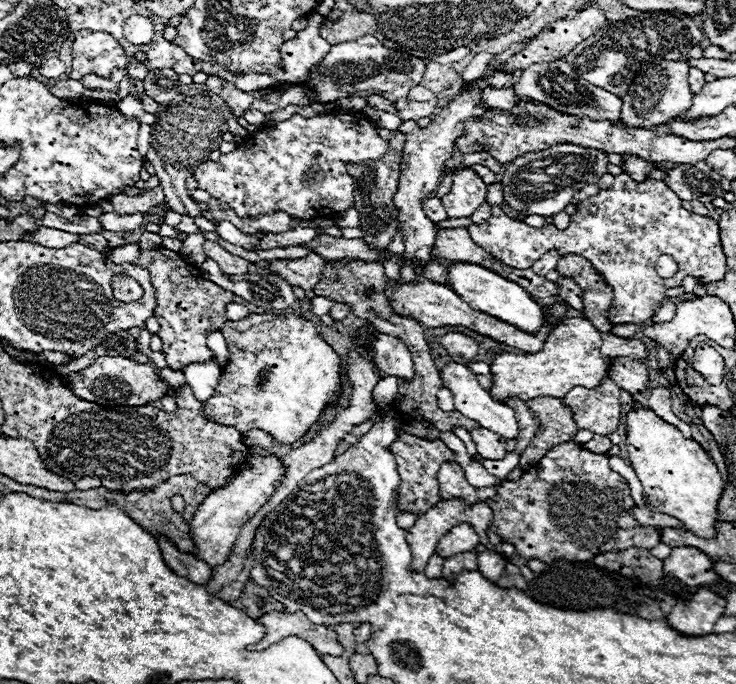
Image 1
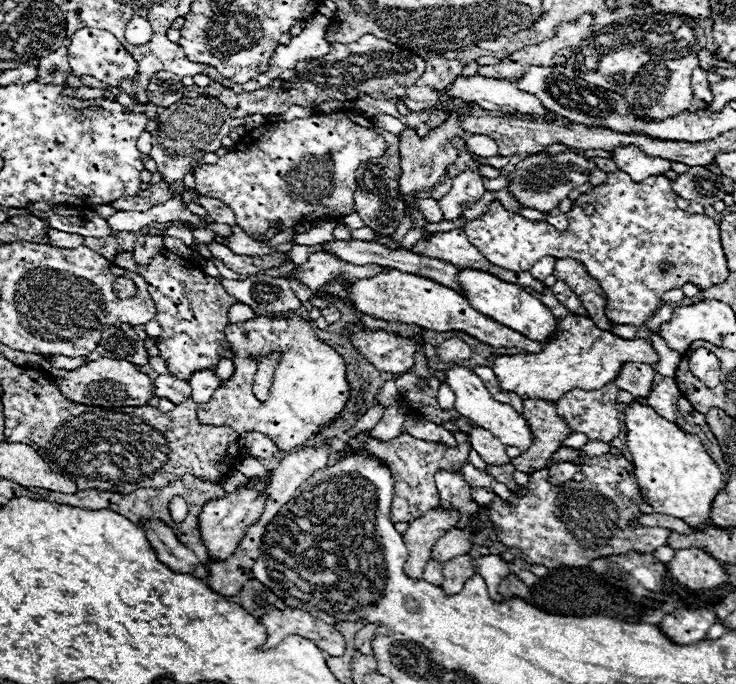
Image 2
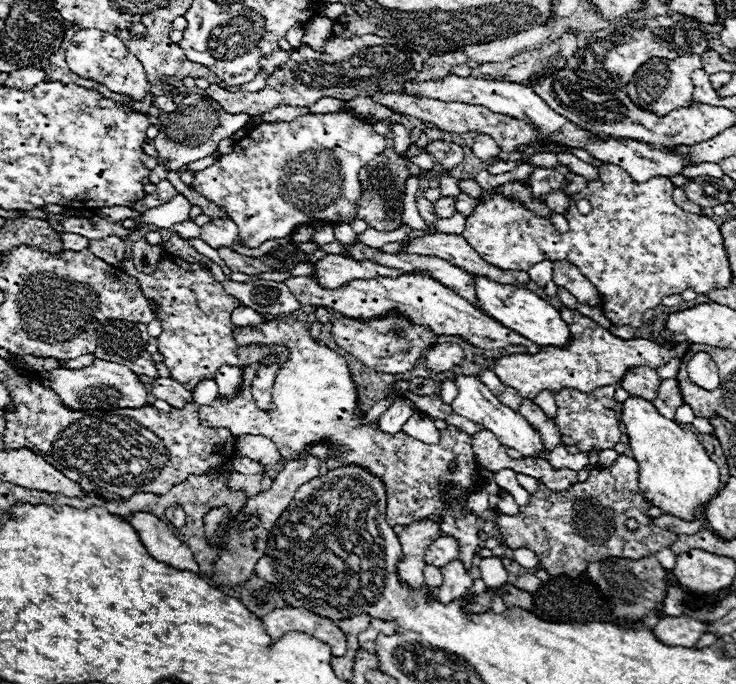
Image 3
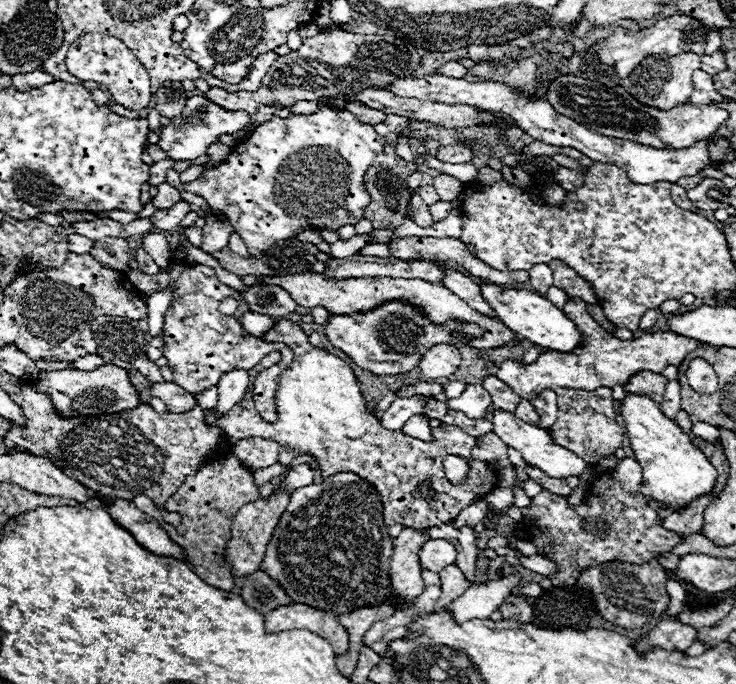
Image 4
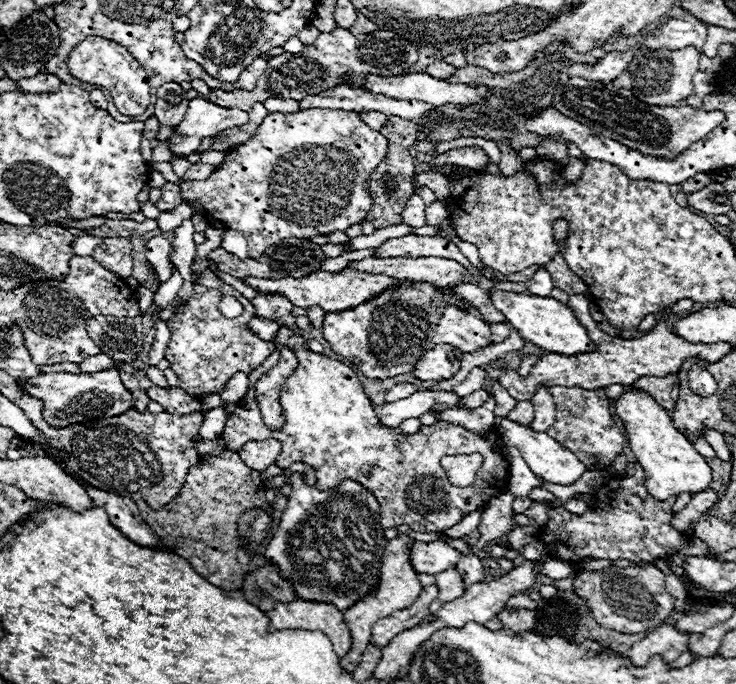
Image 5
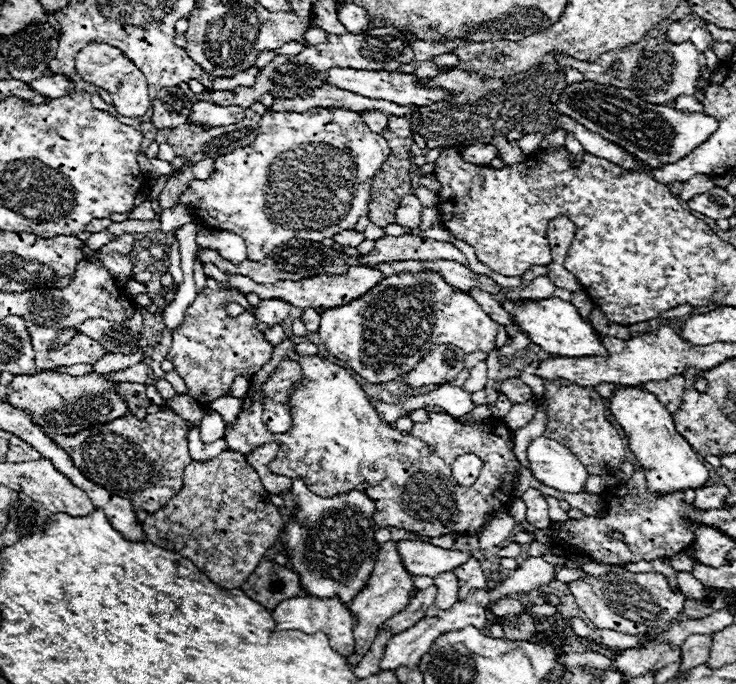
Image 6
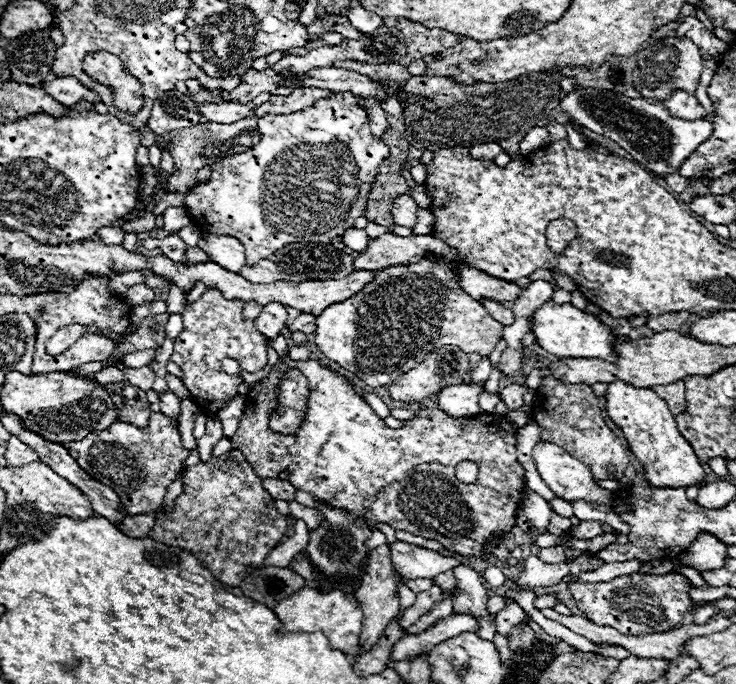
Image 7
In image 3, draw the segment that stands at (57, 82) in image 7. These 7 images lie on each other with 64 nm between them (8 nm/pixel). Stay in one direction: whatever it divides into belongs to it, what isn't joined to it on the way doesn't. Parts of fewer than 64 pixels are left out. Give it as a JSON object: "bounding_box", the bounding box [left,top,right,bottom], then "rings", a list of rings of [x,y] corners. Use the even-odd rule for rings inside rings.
{"bounding_box":[6,68,44,90],"rings":[[[24,68],[24,70],[16,70],[12,74],[8,74],[8,80],[6,80],[6,86],[12,86],[12,88],[18,88],[18,90],[28,90],[32,86],[36,86],[38,82],[44,82],[44,72],[38,70],[38,68]]]}

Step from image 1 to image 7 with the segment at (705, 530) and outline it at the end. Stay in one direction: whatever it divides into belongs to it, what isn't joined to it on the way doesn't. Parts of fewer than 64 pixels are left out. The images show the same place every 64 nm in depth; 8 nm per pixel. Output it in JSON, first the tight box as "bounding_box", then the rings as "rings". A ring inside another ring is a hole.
{"bounding_box":[606,382,706,488],"rings":[[[612,382],[606,392],[606,412],[612,418],[616,426],[622,428],[624,438],[628,442],[628,448],[638,458],[638,462],[644,466],[644,476],[650,486],[656,488],[678,488],[678,486],[700,486],[706,478],[706,472],[702,468],[700,458],[694,454],[694,448],[688,444],[688,440],[678,432],[676,420],[672,412],[668,410],[668,404],[650,388],[634,388],[624,382]]]}

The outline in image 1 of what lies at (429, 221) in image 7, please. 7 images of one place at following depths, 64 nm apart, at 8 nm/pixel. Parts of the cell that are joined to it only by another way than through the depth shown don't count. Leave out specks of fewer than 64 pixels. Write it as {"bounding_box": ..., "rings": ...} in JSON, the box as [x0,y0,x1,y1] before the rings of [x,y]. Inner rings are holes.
{"bounding_box":[442,168,486,218],"rings":[[[466,168],[454,176],[454,186],[450,194],[442,198],[442,204],[450,218],[466,218],[472,216],[474,210],[486,198],[486,184],[474,174],[474,170]]]}

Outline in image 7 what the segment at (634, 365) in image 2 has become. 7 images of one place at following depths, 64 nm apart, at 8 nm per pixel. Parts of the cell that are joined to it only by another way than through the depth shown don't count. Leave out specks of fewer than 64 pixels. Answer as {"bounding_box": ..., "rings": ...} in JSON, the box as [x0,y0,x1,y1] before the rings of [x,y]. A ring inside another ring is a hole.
{"bounding_box":[652,380,686,414],"rings":[[[684,380],[668,384],[668,386],[652,386],[652,390],[664,398],[672,410],[672,414],[680,414],[682,410],[686,410],[686,400],[684,400]]]}

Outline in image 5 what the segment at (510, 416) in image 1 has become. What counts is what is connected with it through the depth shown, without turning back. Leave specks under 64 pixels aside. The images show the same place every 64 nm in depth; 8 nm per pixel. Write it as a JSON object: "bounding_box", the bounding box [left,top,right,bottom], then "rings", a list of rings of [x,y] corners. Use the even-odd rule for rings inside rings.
{"bounding_box":[460,390,586,486],"rings":[[[474,390],[472,394],[468,394],[468,396],[464,396],[464,398],[460,398],[460,408],[466,408],[466,410],[474,410],[474,408],[480,408],[484,402],[488,400],[488,392],[486,390]],[[496,417],[494,427],[500,433],[504,446],[518,448],[520,454],[522,454],[522,458],[530,466],[530,470],[534,474],[538,474],[540,478],[548,480],[548,482],[566,486],[566,484],[576,482],[586,472],[586,466],[578,460],[578,456],[574,452],[570,452],[568,448],[564,448],[562,444],[558,444],[546,432],[534,432],[528,426],[515,423],[507,417]]]}

